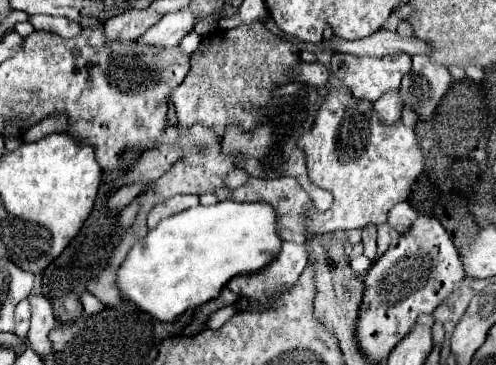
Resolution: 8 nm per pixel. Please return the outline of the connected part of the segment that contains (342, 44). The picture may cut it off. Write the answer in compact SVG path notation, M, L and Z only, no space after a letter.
M380 30L368 38L346 42L342 38L332 38L332 44L323 41L323 49L337 53L348 53L356 56L388 56L388 54L430 54L432 46L430 42L416 38L416 36L400 36L398 32L390 30Z

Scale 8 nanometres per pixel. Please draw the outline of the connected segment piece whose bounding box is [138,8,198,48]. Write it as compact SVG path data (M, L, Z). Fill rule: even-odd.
M178 10L178 12L170 12L170 14L164 14L162 20L152 26L146 34L142 34L138 38L138 42L142 44L154 44L154 46L162 46L162 48L168 48L168 46L178 46L180 40L192 32L194 24L198 20L198 12L194 10Z

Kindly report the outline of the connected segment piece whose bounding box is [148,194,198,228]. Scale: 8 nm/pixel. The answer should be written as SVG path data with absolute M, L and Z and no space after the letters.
M186 194L186 196L172 196L168 200L164 200L162 204L156 204L150 214L148 214L148 228L154 228L162 218L168 218L172 214L178 214L186 208L192 208L198 204L198 196L194 194Z

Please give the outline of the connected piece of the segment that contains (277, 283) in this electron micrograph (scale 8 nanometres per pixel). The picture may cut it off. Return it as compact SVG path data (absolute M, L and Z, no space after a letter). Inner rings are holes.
M282 242L278 256L262 270L254 274L240 274L228 282L228 288L240 296L256 302L266 302L268 296L276 296L284 286L296 284L298 276L308 264L306 244Z

